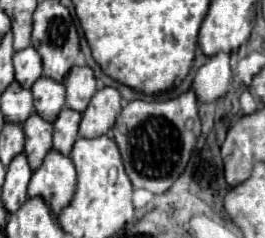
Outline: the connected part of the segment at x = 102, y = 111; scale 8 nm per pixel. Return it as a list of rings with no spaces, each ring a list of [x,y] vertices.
[[[115,87],[99,89],[91,97],[91,101],[83,113],[83,119],[79,125],[79,135],[81,137],[105,135],[113,127],[113,121],[117,119],[117,113],[121,113],[121,107],[123,107],[123,99]]]

